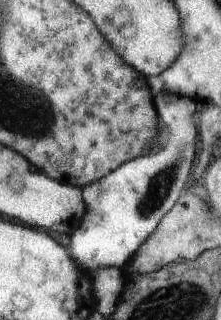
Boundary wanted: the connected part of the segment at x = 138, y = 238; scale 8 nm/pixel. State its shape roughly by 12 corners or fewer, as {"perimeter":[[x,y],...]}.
{"perimeter":[[159,92],[165,150],[83,189],[69,256],[121,269],[188,186],[198,104]]}

